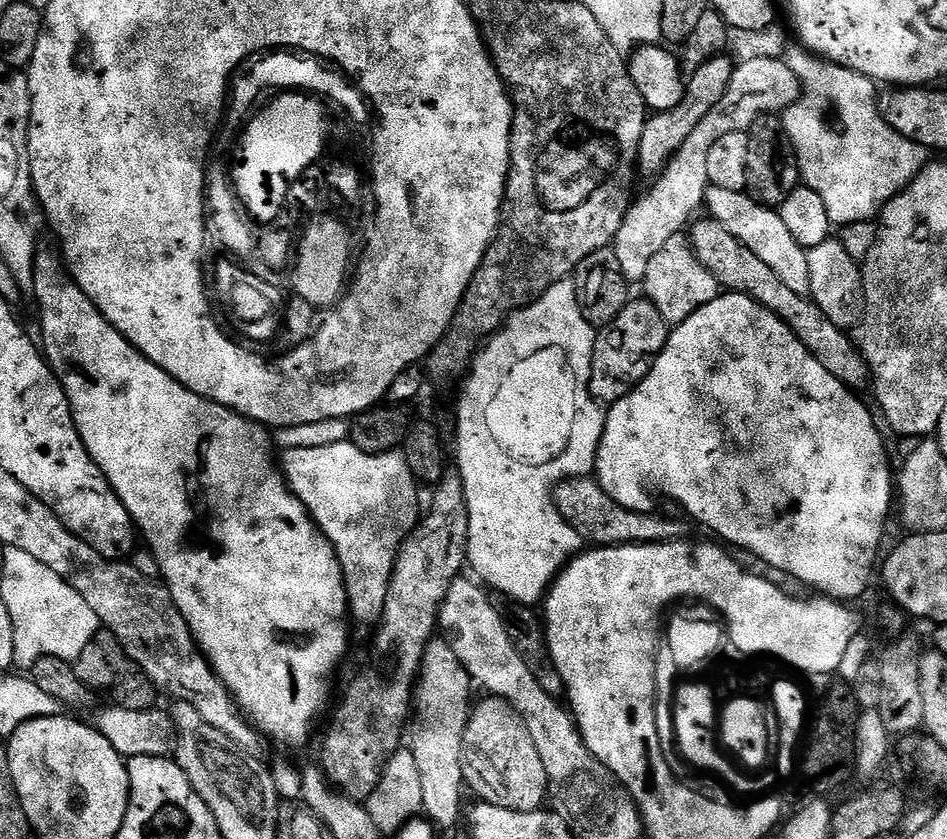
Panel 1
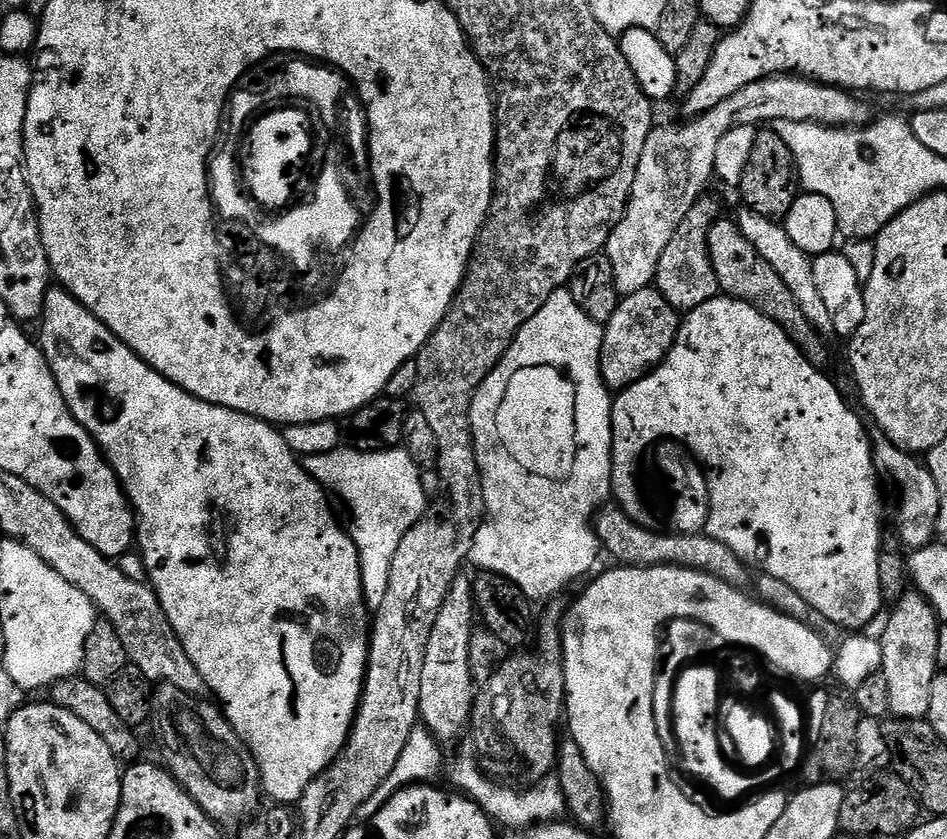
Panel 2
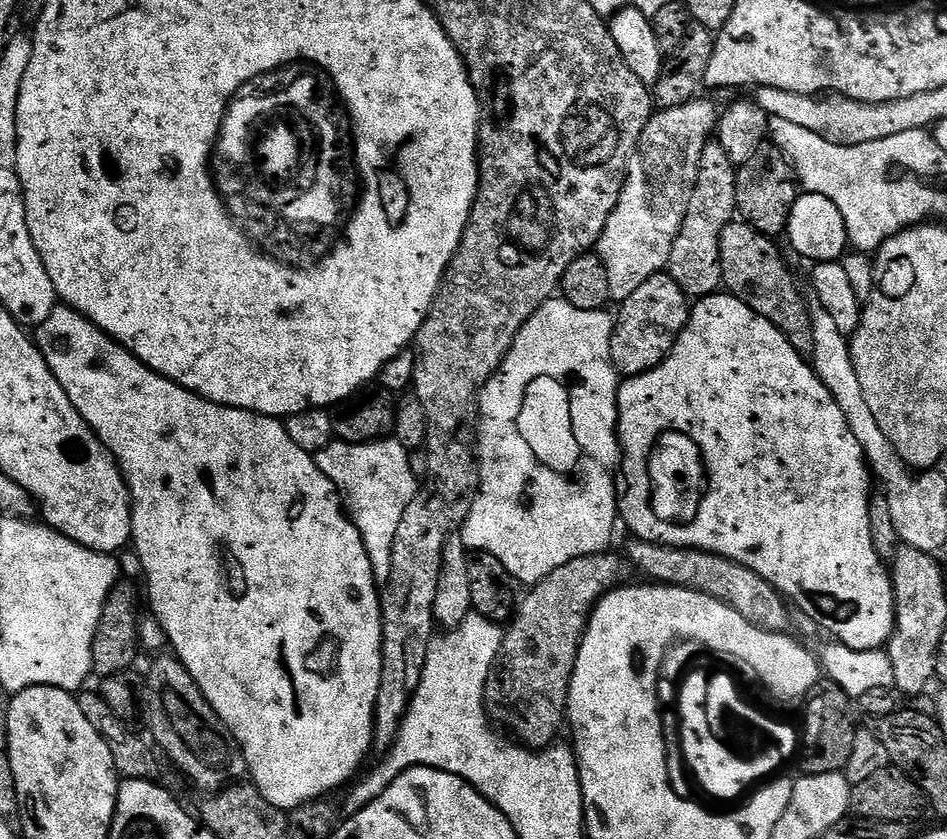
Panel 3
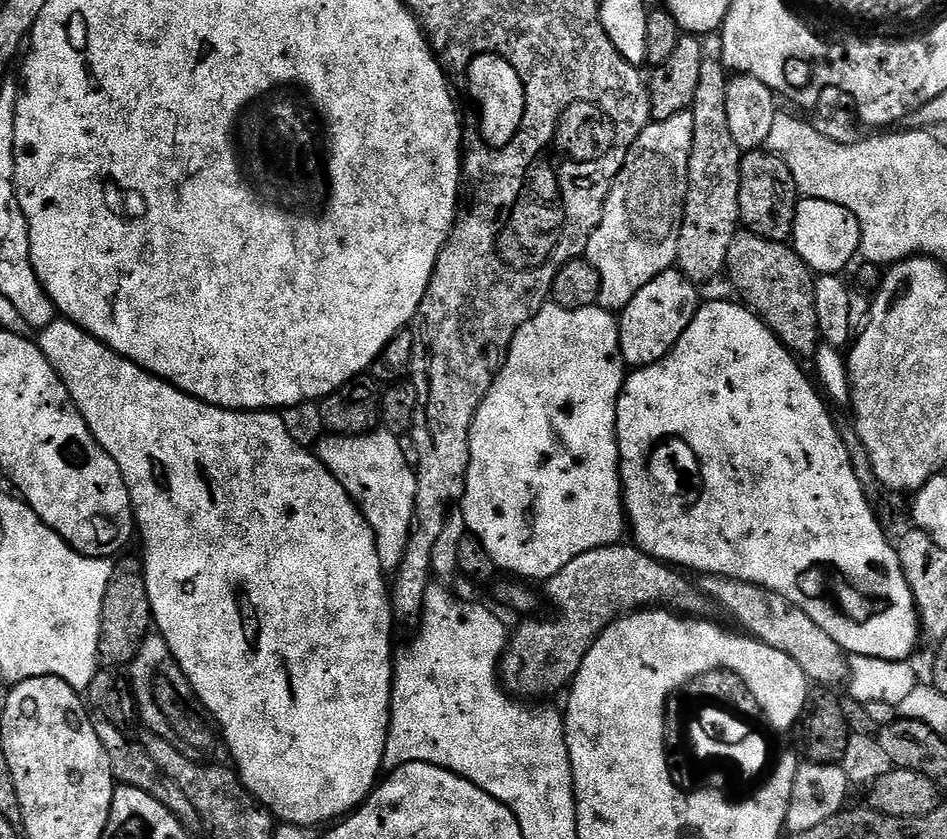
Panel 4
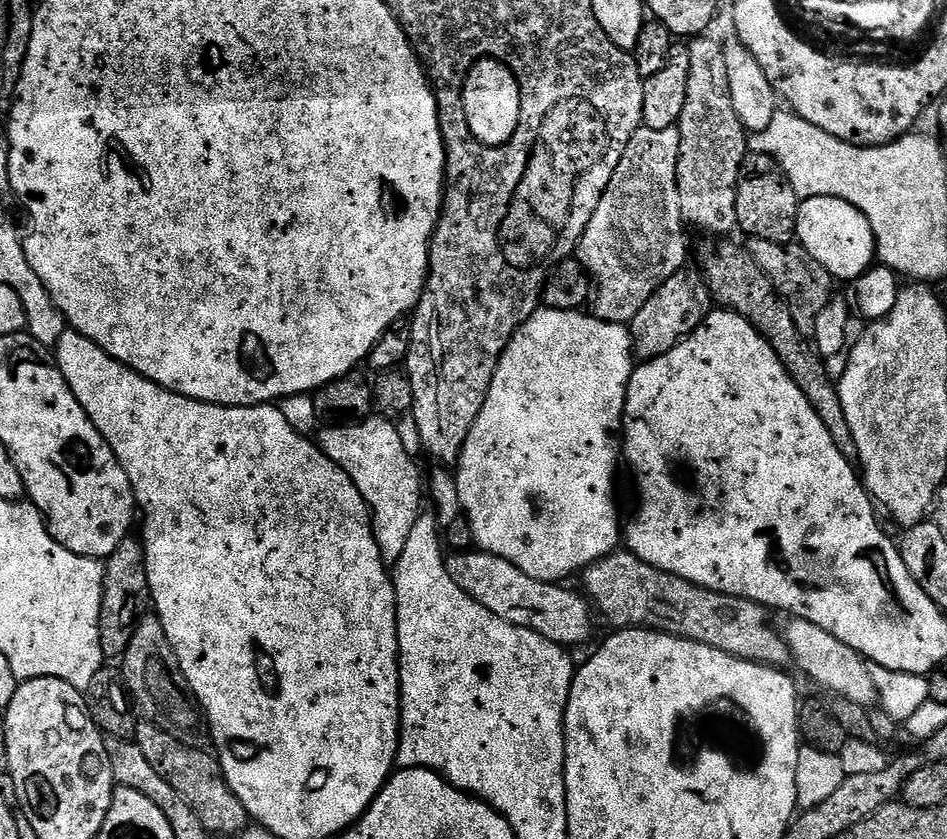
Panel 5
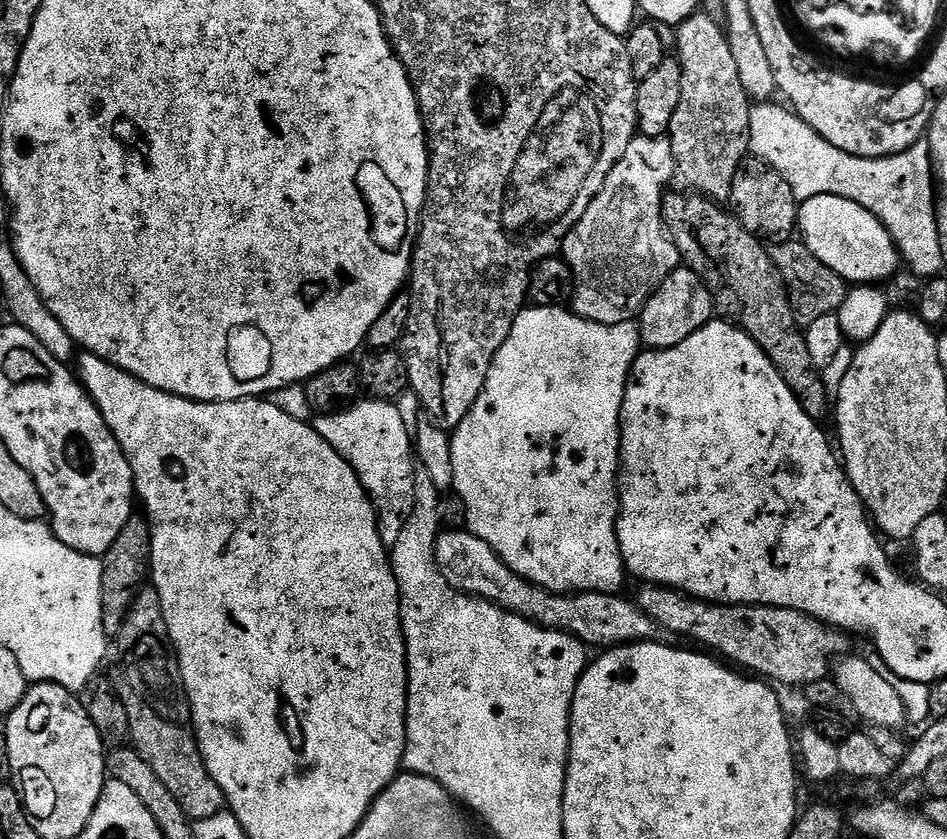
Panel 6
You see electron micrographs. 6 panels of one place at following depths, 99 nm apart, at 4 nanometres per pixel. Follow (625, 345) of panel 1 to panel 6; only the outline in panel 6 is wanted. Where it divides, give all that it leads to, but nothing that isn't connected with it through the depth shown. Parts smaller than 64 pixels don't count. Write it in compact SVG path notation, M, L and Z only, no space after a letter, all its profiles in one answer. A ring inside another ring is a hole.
M687 266L675 268L672 273L658 286L658 290L646 302L640 311L638 327L640 329L640 342L645 349L673 348L699 328L708 325L713 319L714 305L712 295L698 274L694 274Z

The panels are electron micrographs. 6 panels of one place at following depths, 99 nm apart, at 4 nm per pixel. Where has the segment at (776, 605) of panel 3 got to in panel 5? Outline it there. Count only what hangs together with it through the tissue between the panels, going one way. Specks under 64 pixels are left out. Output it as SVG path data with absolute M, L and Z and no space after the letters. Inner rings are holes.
M799 618L789 621L789 624L782 628L782 635L788 644L795 667L800 667L818 687L825 688L825 693L842 694L842 698L850 698L850 702L858 702L858 706L866 709L877 703L874 678L868 669L869 661L850 646L846 646L846 642L838 642L834 634L826 634L822 626L814 626L814 622Z

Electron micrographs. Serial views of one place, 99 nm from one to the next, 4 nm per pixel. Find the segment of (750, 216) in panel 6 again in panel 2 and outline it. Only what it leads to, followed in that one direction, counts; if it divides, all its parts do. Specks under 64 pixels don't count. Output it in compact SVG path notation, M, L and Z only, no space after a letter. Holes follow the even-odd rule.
M764 126L757 131L754 150L750 150L750 162L746 162L738 192L744 199L743 207L747 211L757 212L777 222L785 219L797 196L801 194L800 172L796 168L794 154L771 127Z

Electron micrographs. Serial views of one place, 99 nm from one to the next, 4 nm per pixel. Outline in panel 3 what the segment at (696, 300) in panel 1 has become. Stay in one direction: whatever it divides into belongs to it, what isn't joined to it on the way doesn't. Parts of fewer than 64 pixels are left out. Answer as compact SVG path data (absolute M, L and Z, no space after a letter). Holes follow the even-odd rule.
M710 142L702 150L696 185L686 210L686 218L670 250L668 275L674 278L689 298L713 295L721 287L720 231L733 223L736 211L736 168L719 142Z

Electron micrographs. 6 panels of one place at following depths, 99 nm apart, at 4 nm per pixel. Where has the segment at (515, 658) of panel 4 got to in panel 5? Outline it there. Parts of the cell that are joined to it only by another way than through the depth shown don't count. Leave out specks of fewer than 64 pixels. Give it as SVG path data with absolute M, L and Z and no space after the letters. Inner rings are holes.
M617 550L596 560L590 567L583 569L583 576L583 591L594 605L595 611L599 615L601 612L610 623L616 624L612 626L653 628L656 632L669 632L671 636L680 636L683 640L697 640L714 650L722 650L743 660L752 660L756 664L768 664L771 668L784 670L789 667L787 664L793 663L783 635L768 625L769 609L762 604L754 603L753 600L711 592L694 582L686 582L686 578L678 578L666 570L658 570L627 550Z

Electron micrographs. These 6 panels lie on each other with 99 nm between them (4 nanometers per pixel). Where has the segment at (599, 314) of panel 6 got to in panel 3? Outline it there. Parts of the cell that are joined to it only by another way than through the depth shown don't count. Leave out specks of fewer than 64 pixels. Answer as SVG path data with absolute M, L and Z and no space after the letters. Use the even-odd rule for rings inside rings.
M704 99L657 111L628 158L620 197L598 241L598 255L610 278L613 301L630 298L646 278L668 267L674 238L678 238L678 230L690 206L702 150L718 128L718 108Z

